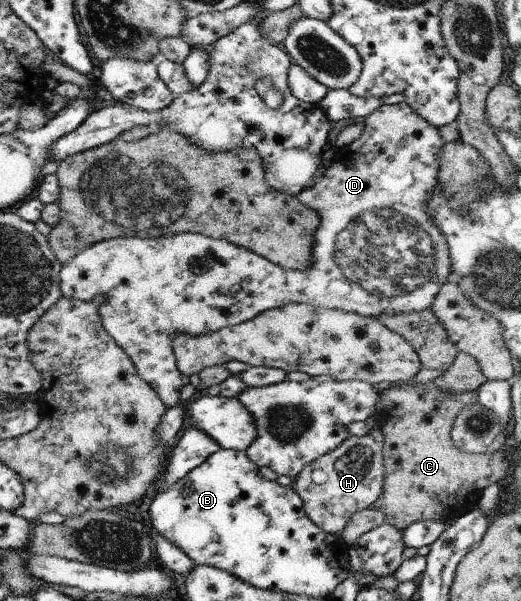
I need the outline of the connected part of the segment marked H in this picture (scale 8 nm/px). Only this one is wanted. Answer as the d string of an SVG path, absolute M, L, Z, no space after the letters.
M378 412L373 417L375 424L368 434L364 435L364 437L350 435L342 441L337 449L306 465L304 470L293 481L292 488L302 499L306 516L325 533L331 535L341 534L350 517L356 511L373 507L374 503L382 495L385 477L385 464L383 463L384 435L381 431L382 417Z

